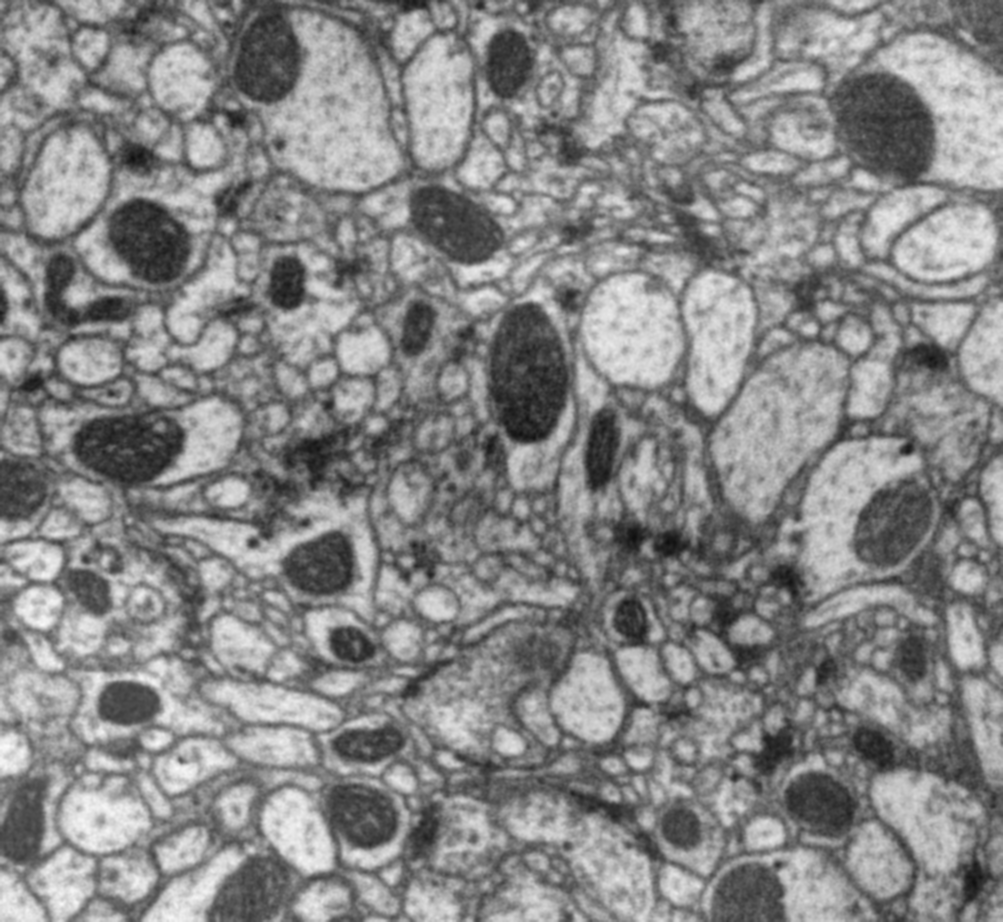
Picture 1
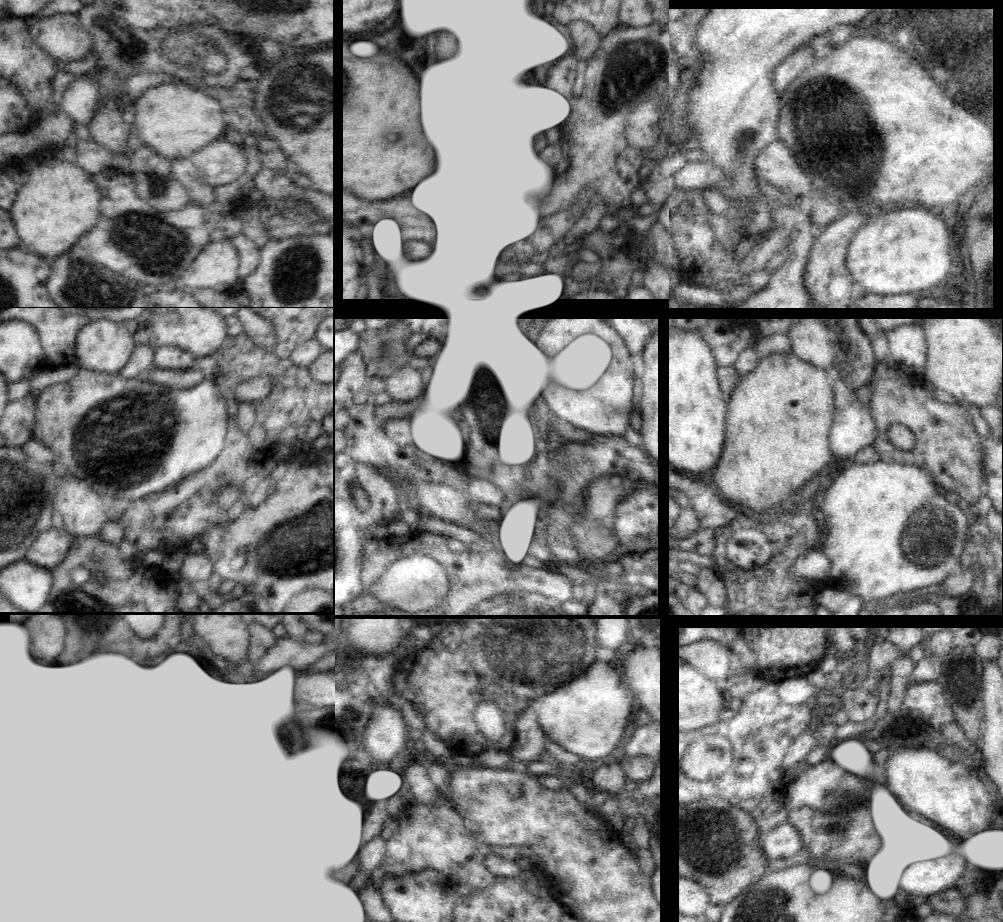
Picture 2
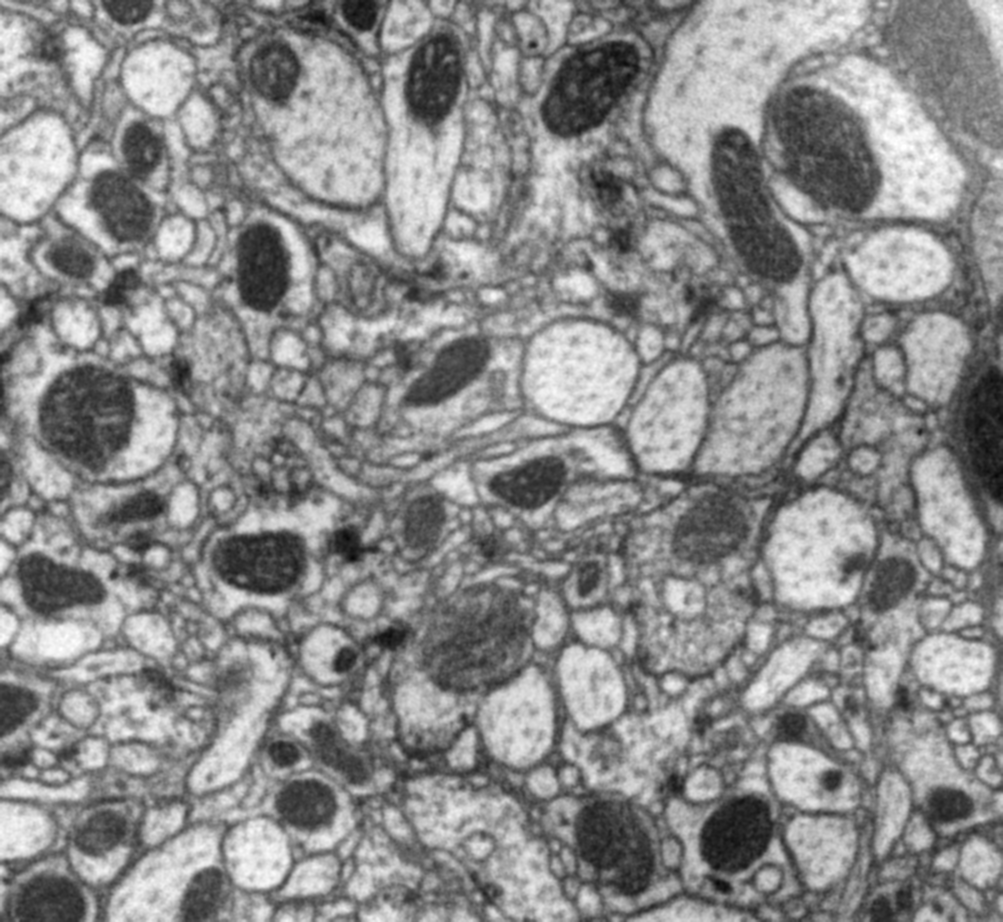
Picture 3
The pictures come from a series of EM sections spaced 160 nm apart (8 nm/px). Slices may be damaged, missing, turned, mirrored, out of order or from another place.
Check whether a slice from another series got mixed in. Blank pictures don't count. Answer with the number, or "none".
none

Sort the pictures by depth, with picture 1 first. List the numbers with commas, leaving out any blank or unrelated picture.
1, 2, 3

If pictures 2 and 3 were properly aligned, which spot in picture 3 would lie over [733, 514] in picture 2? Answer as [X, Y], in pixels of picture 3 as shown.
[676, 501]

